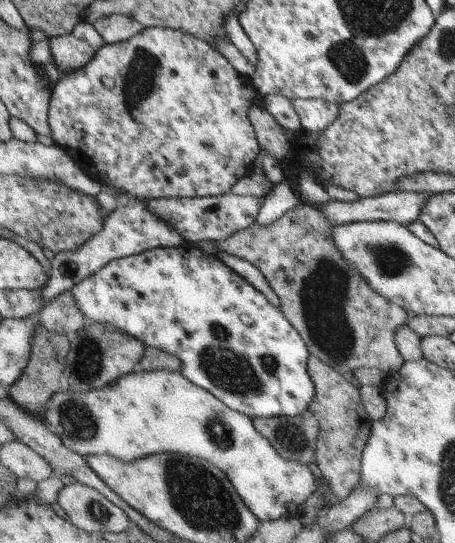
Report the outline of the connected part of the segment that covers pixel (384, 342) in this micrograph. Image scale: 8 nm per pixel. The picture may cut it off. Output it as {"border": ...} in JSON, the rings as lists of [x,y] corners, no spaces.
{"border":[[[299,203],[291,209],[288,209],[279,219],[273,221],[269,225],[264,226],[263,224],[255,223],[251,224],[249,228],[242,229],[241,231],[235,232],[230,235],[225,240],[219,240],[217,245],[220,250],[223,250],[229,255],[236,255],[241,259],[250,261],[254,266],[258,266],[262,270],[263,275],[265,275],[266,280],[269,282],[271,289],[275,291],[277,297],[280,301],[280,309],[284,313],[285,317],[291,321],[291,325],[300,333],[306,342],[307,349],[309,349],[310,356],[318,357],[322,362],[326,362],[327,365],[334,367],[347,381],[354,383],[355,386],[363,387],[356,379],[353,377],[355,370],[360,370],[361,368],[369,368],[372,370],[381,370],[385,375],[391,372],[397,372],[402,364],[405,363],[397,350],[397,345],[395,344],[395,331],[401,328],[402,325],[409,325],[413,318],[413,313],[408,312],[407,309],[403,309],[403,306],[397,305],[395,302],[387,299],[380,295],[355,269],[354,265],[351,265],[345,258],[345,255],[341,252],[338,246],[335,245],[334,238],[332,237],[332,229],[335,224],[330,222],[330,218],[325,217],[319,209],[312,207],[307,203]]]}

